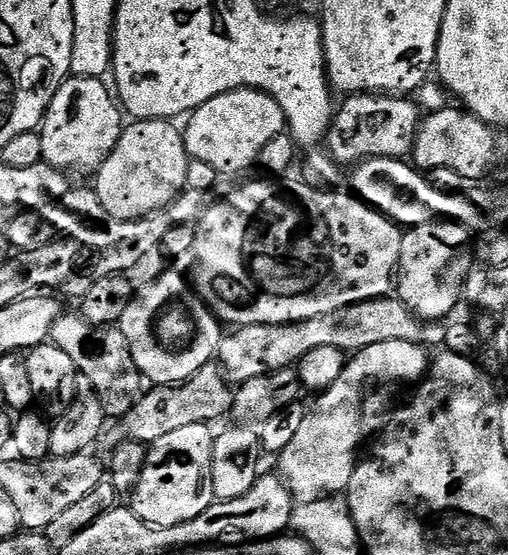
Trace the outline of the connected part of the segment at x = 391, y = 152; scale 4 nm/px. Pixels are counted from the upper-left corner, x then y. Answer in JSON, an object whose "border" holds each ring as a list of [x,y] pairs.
{"border":[[[357,92],[341,100],[344,101],[339,101],[326,137],[326,152],[339,165],[355,166],[376,156],[391,160],[411,157],[422,123],[422,111],[412,98],[404,94]]]}

